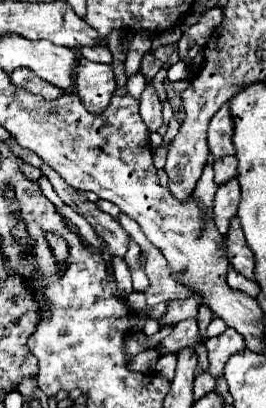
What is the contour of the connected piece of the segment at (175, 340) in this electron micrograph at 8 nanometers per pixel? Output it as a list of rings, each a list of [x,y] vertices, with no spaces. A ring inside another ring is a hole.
[[[186,319],[186,321],[180,321],[174,331],[162,339],[162,345],[158,345],[158,353],[160,355],[166,355],[166,353],[178,353],[182,347],[188,347],[192,345],[198,353],[198,373],[204,373],[208,369],[208,359],[206,359],[206,349],[204,349],[204,343],[198,341],[198,323],[196,319]]]

